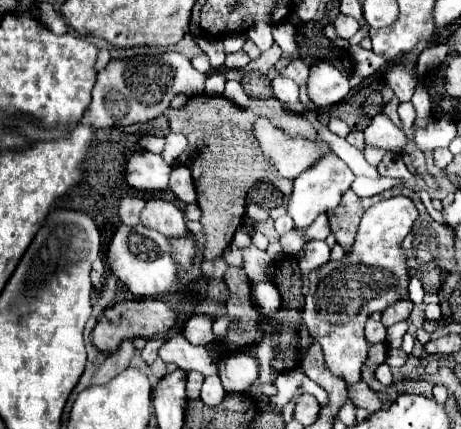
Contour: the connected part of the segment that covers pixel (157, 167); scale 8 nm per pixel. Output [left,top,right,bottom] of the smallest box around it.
[125,152,171,190]

